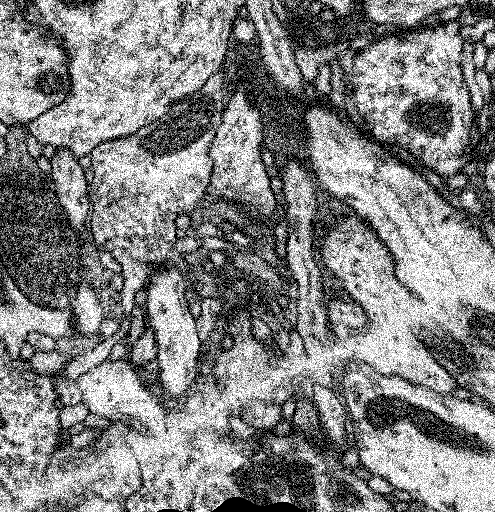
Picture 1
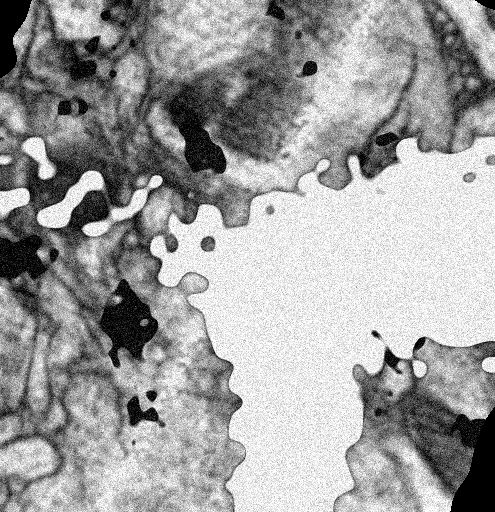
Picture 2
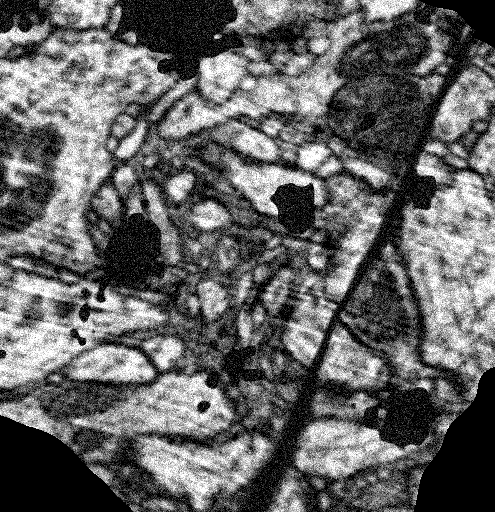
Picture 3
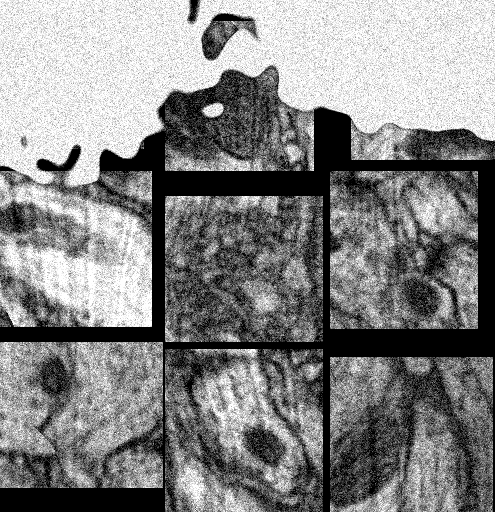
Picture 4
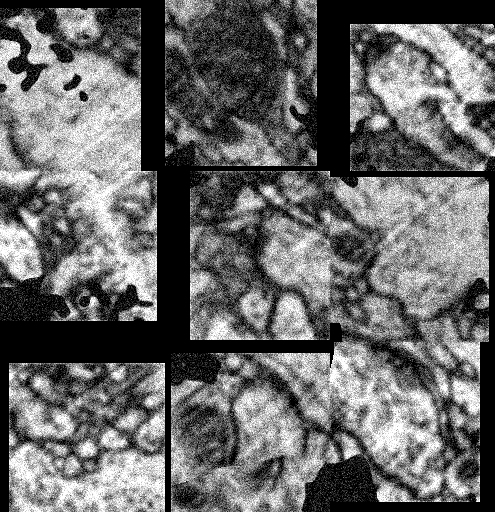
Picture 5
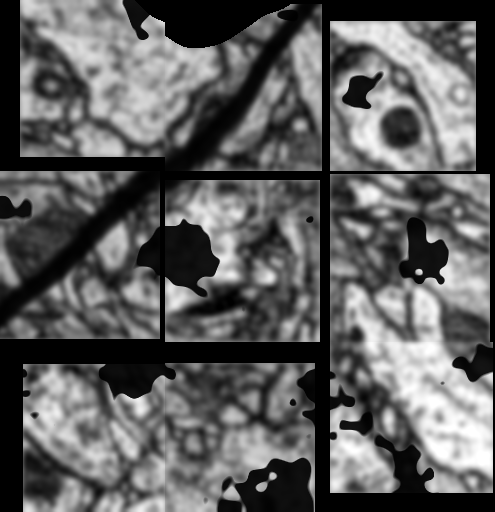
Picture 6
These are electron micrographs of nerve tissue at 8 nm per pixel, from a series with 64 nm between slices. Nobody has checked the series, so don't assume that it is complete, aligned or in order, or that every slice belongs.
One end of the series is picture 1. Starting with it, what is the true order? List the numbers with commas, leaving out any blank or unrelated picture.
1, 4, 3, 5, 6, 2

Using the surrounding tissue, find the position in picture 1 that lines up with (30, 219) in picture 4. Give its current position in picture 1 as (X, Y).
(399, 412)

